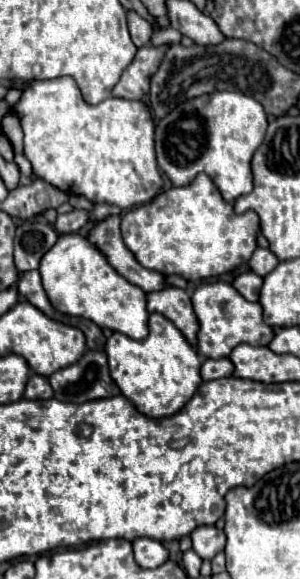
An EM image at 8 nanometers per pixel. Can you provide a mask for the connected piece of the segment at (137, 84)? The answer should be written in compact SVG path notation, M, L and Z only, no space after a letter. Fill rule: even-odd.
M169 44L157 48L153 46L139 48L133 64L123 70L121 80L113 88L113 96L127 98L127 100L141 100L141 96L149 92L151 76L153 72L157 72L161 58L165 58L165 50L169 50Z

